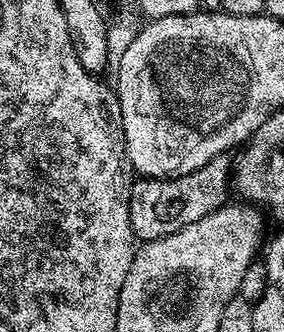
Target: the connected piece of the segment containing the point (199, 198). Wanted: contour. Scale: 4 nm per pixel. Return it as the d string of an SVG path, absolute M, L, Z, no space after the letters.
M222 155L203 163L203 167L199 167L182 177L150 177L134 180L133 188L129 191L129 214L131 215L134 238L138 242L144 243L166 237L179 231L184 225L195 223L209 213L214 213L215 210L220 209L222 205L226 204L228 197L225 196L231 193L233 166L234 162L228 156Z

